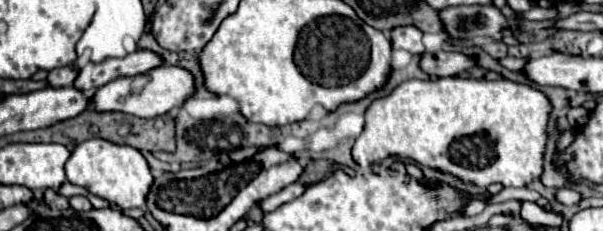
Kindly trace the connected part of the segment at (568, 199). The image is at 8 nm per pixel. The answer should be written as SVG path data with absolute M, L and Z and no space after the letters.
M569 187L561 188L557 194L556 199L559 200L560 203L565 205L573 205L577 204L581 197L580 194Z

